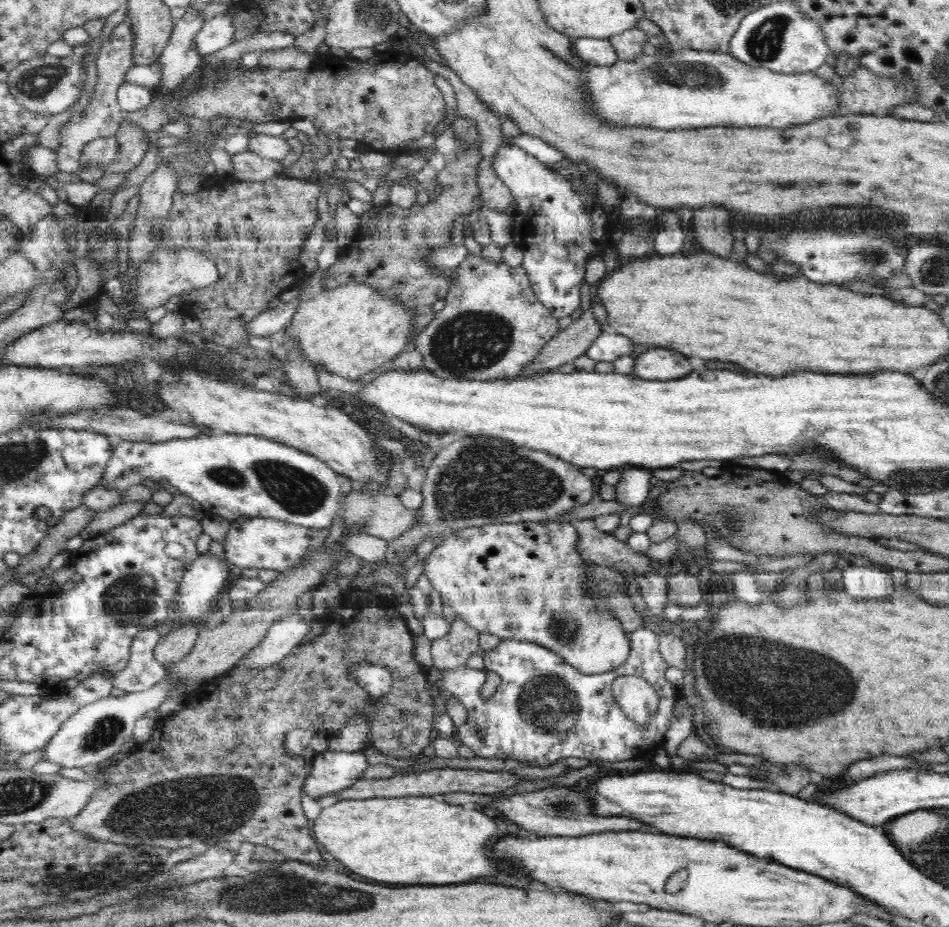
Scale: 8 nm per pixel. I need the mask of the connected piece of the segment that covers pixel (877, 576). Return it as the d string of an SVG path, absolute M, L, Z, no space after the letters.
M850 565L841 572L843 590L854 599L890 598L896 592L892 575L878 565Z

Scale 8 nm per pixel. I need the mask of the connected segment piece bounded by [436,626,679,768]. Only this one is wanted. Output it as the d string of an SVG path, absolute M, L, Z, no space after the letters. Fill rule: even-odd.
M641 626L630 632L631 654L622 666L610 672L600 674L582 674L577 668L569 665L552 650L532 642L501 639L497 646L489 651L482 651L484 668L472 669L465 666L454 670L441 670L442 679L436 683L441 695L446 699L456 698L468 712L466 724L457 728L459 743L471 748L475 756L496 757L500 760L518 760L530 762L534 766L550 766L564 758L586 758L586 760L618 760L629 761L638 754L653 754L662 747L665 734L670 725L676 720L674 706L679 698L676 689L664 677L669 665L659 651L658 634L651 629ZM488 672L496 672L501 683L493 696L487 699L480 697L480 687L486 682ZM619 676L638 676L646 679L659 696L659 705L654 718L643 725L626 716L626 713L616 704L612 695L612 684Z

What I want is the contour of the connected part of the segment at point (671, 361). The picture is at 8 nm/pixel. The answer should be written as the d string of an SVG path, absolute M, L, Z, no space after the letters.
M647 348L635 360L632 377L644 380L671 381L692 374L694 368L684 354L672 350L651 350Z

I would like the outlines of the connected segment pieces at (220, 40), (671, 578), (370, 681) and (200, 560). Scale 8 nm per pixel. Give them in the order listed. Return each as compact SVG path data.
M231 11L220 13L204 23L194 42L201 55L212 54L234 42L234 25Z
M685 572L667 575L667 597L674 605L690 607L694 612L702 594L697 575Z
M362 663L356 665L349 674L357 684L371 694L374 702L379 702L384 694L388 694L391 689L391 674L387 668L372 663Z
M210 551L205 555L199 554L186 569L183 580L180 582L179 590L176 592L176 601L177 604L180 604L180 607L177 607L176 620L205 617L211 612L214 609L215 601L220 597L220 588L226 582L228 572L230 572L230 566L228 566L226 561L213 556Z

